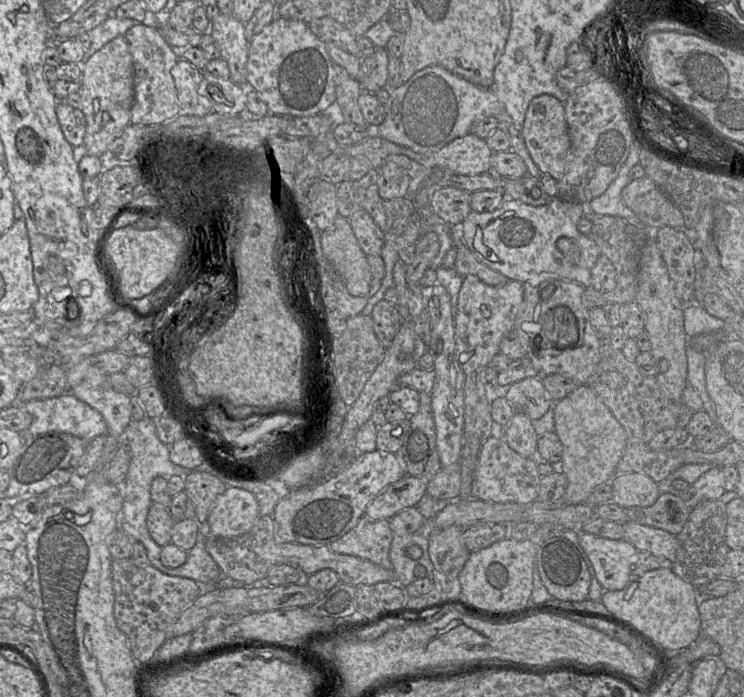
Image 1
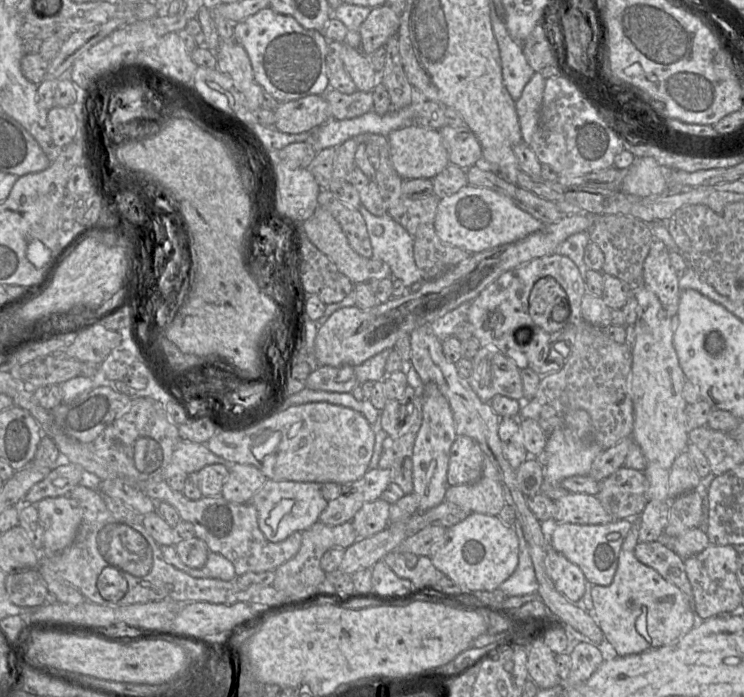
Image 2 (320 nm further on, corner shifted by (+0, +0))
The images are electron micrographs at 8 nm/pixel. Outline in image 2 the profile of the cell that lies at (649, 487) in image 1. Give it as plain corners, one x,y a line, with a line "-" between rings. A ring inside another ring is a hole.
633,518
619,553
612,583
608,586
593,584
591,589
595,621
619,656
675,644
702,622
693,610
691,600
676,585
635,557
639,527
640,518

